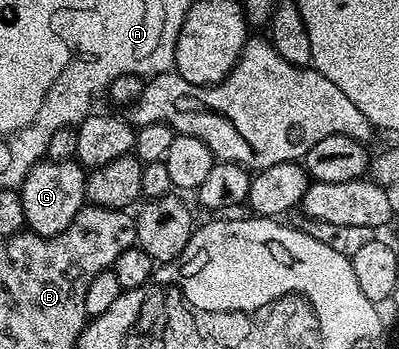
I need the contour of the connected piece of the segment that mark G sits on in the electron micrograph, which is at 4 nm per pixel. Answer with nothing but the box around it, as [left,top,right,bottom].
[18,160,86,238]

